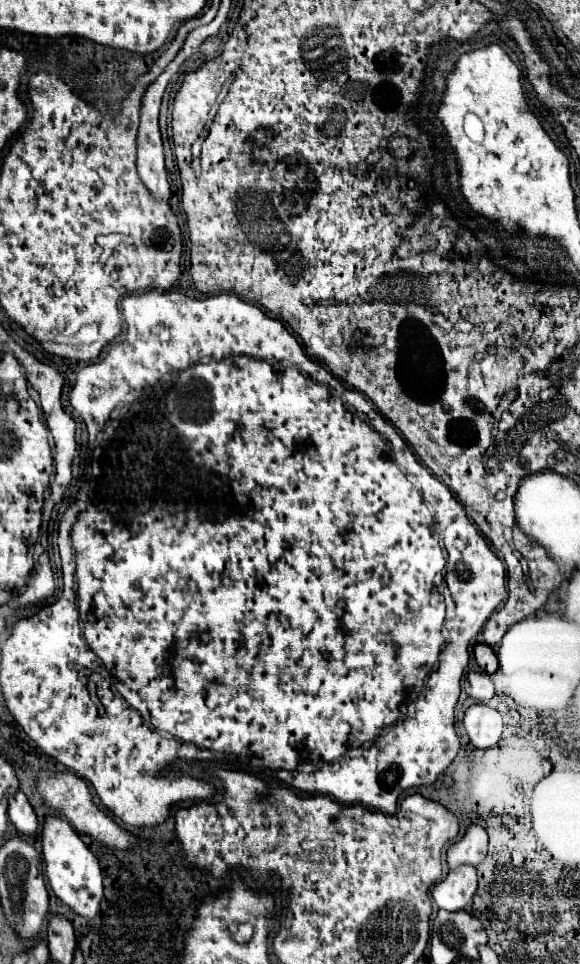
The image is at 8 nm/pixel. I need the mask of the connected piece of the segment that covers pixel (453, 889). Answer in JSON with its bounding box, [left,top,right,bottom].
[432,867,478,911]

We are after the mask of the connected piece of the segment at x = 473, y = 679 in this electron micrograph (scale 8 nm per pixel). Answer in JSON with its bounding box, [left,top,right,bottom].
[464,673,494,703]

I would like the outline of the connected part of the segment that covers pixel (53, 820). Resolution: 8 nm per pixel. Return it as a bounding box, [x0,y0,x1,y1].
[42,817,104,919]

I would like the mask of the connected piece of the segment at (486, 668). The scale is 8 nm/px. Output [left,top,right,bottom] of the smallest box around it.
[474,643,498,675]

